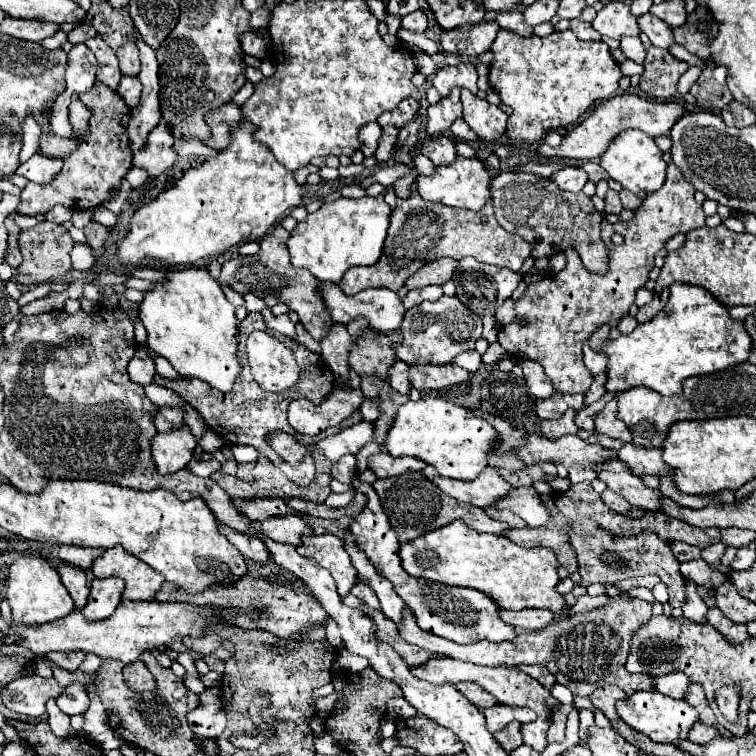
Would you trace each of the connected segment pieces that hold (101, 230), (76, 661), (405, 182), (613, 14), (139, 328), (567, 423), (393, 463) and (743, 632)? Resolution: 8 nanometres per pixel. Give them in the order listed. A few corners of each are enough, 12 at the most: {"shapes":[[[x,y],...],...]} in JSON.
{"shapes":[[[91,221],[83,233],[93,251],[101,251],[109,229]],[[49,653],[47,659],[67,671],[77,671],[85,653]],[[415,173],[401,177],[393,183],[397,197],[409,197],[409,185]],[[621,1],[607,3],[593,29],[603,37],[639,35],[637,21]],[[137,315],[137,351],[129,361],[129,377],[149,385],[155,379],[153,357],[145,351],[147,333]],[[575,411],[563,413],[561,419],[543,421],[543,435],[559,439],[577,435]],[[379,453],[369,459],[377,477],[421,473],[427,464],[414,457]],[[717,607],[707,611],[711,623],[729,641],[749,639],[747,627],[729,621]]]}

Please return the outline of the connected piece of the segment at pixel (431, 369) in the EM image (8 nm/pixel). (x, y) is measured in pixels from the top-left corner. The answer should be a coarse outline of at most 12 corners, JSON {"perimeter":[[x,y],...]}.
{"perimeter":[[411,365],[411,383],[423,393],[471,379],[451,365]]}

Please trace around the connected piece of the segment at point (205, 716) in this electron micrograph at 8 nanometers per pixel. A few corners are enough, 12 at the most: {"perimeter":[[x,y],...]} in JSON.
{"perimeter":[[199,705],[187,713],[193,733],[217,739],[225,729],[225,711]]}

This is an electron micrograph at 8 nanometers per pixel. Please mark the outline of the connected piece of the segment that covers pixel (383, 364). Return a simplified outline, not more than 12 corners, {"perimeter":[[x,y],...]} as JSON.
{"perimeter":[[367,329],[351,349],[359,377],[389,381],[401,331],[381,337]]}

